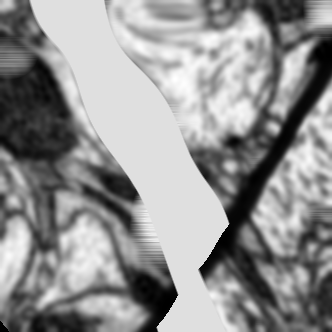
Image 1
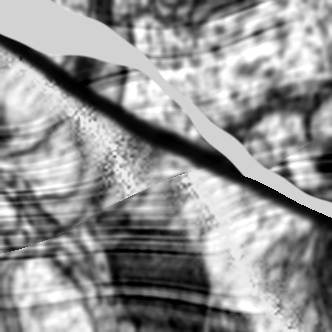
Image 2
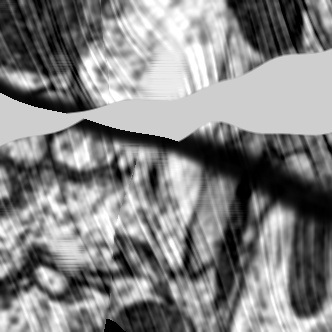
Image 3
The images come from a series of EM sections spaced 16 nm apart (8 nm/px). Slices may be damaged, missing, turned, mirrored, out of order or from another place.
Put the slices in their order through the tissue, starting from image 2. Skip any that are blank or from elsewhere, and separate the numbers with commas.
2, 1, 3

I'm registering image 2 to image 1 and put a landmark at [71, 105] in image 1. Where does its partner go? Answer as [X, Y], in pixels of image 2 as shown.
[206, 259]

